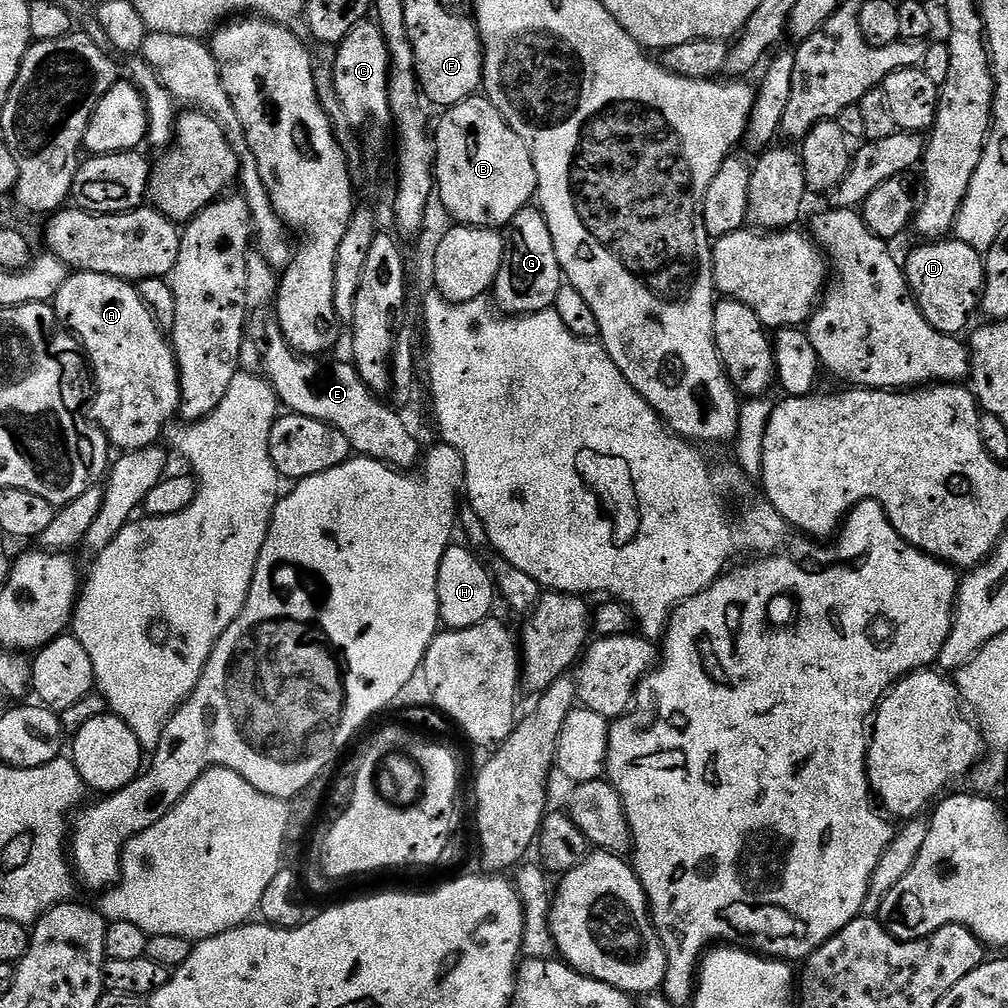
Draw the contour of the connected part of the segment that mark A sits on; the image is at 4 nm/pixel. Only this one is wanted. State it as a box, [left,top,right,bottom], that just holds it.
[54,270,180,453]

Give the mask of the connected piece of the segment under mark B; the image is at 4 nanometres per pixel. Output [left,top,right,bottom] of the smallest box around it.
[435,94,536,229]

